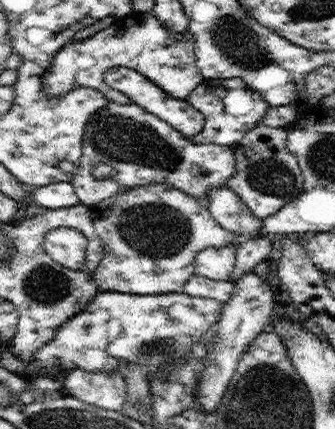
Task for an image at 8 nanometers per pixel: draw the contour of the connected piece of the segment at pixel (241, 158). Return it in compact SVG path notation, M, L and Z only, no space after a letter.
M259 123L231 148L235 154L236 169L226 185L243 199L255 216L262 219L275 215L281 207L303 193L303 174L296 157L287 150L287 131L284 127Z

